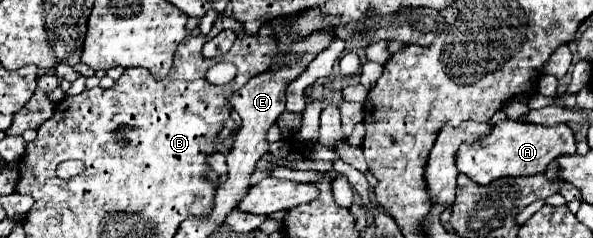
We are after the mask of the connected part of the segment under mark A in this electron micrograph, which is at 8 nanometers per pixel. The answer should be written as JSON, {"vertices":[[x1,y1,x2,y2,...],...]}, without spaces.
{"vertices":[[498,121,490,135,478,143,462,145,456,153,456,167,478,185,488,185,500,177,526,177,544,173,548,163,560,155,576,153,574,133,568,125,534,125,524,121]]}

